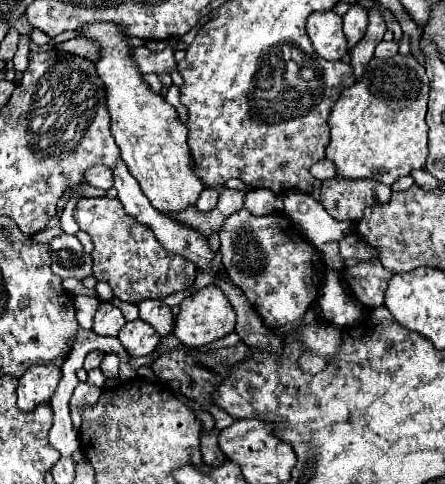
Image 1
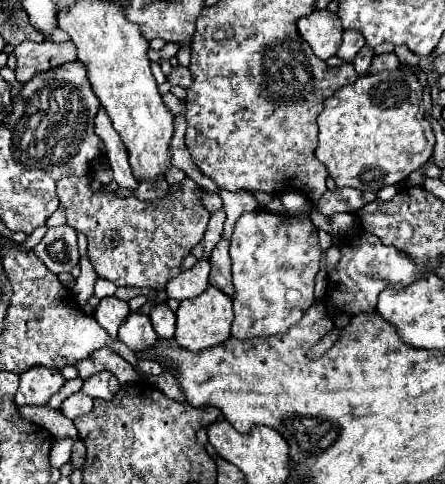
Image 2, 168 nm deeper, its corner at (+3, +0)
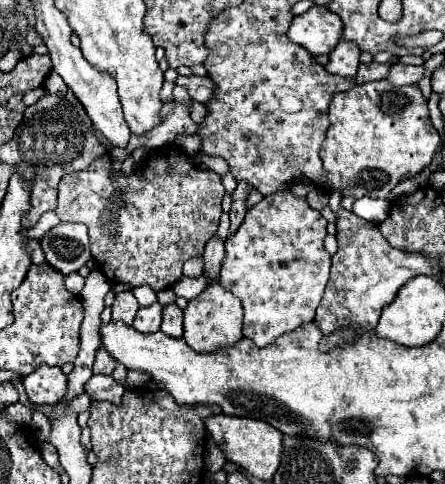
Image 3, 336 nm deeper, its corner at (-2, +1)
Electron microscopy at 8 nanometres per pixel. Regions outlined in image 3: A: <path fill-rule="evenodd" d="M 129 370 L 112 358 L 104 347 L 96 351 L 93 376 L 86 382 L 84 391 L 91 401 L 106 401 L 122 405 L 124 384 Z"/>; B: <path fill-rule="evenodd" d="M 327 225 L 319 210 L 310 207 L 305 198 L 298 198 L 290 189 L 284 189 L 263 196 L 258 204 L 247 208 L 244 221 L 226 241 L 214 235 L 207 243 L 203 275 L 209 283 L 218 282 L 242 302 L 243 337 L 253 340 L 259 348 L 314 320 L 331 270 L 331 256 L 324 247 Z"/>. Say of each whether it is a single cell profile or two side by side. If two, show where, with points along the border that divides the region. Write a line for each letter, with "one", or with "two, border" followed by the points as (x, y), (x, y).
A: two, border (93, 374), (105, 374), (123, 384)
B: two, border (225, 241), (224, 254), (217, 281)

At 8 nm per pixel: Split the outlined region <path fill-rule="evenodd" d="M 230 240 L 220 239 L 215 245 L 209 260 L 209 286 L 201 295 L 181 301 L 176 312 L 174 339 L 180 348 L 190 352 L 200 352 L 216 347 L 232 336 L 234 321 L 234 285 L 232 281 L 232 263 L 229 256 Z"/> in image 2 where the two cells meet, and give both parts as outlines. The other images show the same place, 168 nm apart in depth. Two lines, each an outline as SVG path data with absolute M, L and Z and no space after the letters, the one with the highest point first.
M220 239L215 245L209 260L209 286L217 287L229 298L234 299L234 285L232 281L232 263L229 256L230 240Z
M207 287L201 295L181 301L178 308L174 339L180 348L200 352L216 347L231 338L234 321L233 300L217 287Z

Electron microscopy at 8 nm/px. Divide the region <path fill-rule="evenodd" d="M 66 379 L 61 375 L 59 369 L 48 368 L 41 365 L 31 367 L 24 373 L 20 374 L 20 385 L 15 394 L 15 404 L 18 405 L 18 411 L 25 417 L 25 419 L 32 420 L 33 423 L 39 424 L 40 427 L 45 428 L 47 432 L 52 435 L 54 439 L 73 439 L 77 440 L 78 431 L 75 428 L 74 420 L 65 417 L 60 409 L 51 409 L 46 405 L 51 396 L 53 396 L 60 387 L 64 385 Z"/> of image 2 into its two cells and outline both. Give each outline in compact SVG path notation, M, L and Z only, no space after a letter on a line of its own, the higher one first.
M41 365L31 367L20 374L20 385L15 394L15 404L18 407L46 405L66 379L59 369Z
M43 405L18 407L18 411L25 419L30 419L33 423L45 428L54 439L68 437L69 439L77 440L78 438L74 420L65 417L60 409L51 409L49 405Z

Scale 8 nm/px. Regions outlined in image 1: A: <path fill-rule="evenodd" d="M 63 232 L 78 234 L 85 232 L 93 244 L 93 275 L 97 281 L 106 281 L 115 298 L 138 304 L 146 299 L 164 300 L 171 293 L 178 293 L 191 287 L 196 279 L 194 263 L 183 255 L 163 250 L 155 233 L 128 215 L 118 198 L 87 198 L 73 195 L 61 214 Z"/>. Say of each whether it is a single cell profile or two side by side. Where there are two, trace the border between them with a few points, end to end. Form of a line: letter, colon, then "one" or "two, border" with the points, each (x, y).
A: two, border (80, 197), (75, 204), (72, 215), (81, 231)

